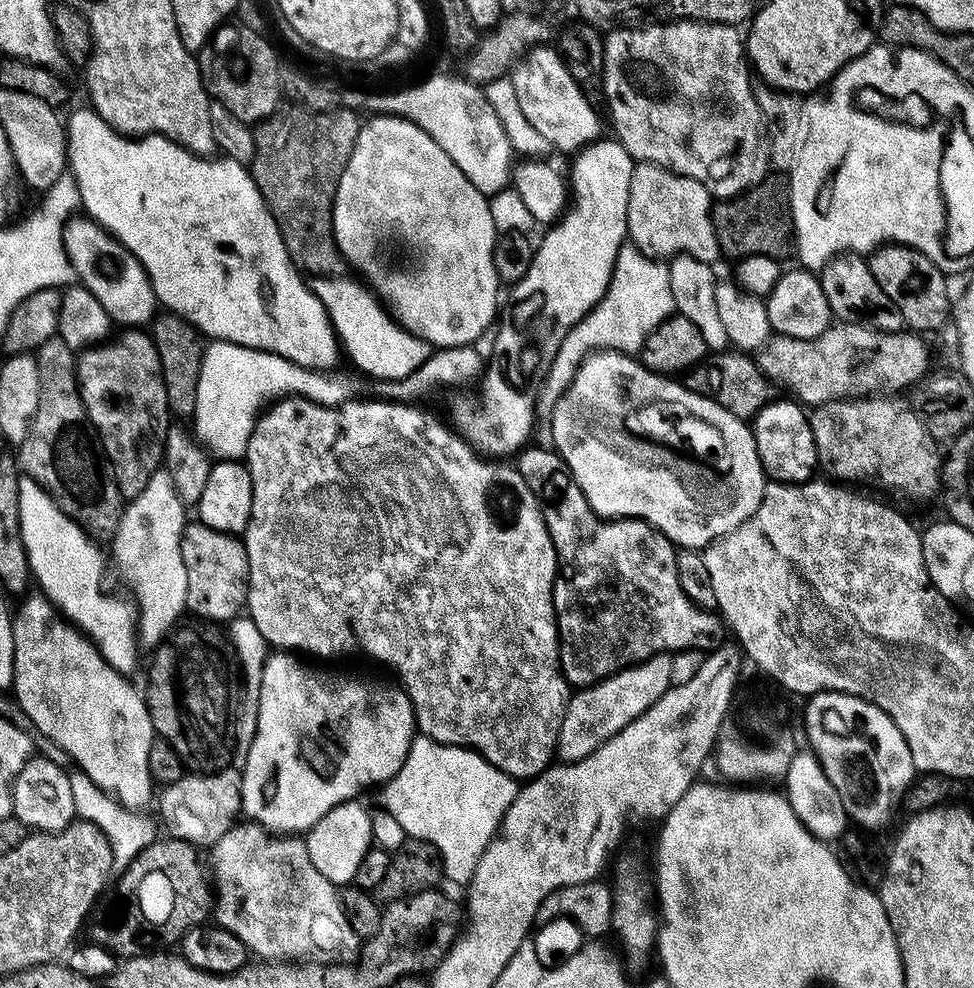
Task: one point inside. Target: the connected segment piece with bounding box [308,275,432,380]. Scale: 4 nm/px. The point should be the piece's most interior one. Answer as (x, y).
(377, 344)

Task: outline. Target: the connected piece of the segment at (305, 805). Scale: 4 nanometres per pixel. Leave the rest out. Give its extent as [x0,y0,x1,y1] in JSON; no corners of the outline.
[240,650,417,834]

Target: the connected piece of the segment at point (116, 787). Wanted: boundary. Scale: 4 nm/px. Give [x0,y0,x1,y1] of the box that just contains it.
[11,594,154,810]

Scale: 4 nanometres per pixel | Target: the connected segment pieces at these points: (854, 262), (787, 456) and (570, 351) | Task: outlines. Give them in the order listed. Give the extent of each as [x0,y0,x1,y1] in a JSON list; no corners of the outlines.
[[818,254,904,332],[751,399,818,484],[537,246,675,403]]

